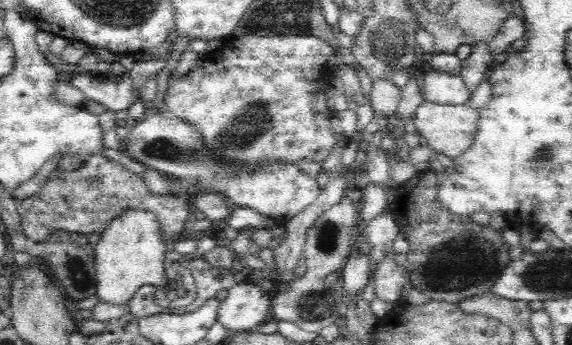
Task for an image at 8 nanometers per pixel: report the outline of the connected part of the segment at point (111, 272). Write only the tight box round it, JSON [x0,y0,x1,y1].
[94,209,168,306]

